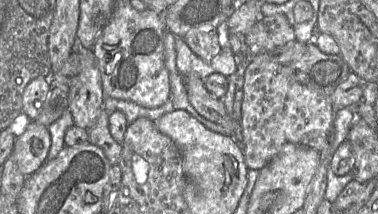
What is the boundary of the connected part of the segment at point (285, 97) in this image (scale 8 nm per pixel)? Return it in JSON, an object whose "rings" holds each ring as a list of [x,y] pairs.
{"rings":[[[266,52],[251,55],[244,74],[242,132],[248,169],[260,171],[289,143],[318,152],[329,144],[335,119],[329,97],[290,79],[289,65],[273,61]]]}

